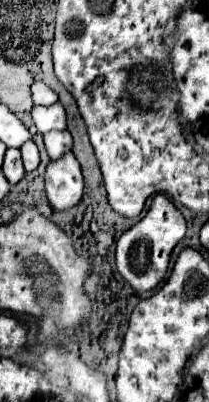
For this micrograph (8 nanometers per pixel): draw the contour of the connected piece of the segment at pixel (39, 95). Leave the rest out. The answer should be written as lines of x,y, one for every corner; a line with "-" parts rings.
34,81
30,89
32,89
34,105
52,105
58,101
58,95
50,87
46,87
42,81

